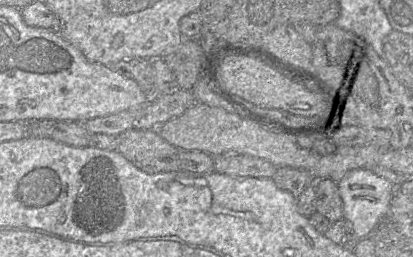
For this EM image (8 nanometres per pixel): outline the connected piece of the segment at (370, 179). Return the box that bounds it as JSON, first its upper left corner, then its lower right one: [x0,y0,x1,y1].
[337,169,396,240]

